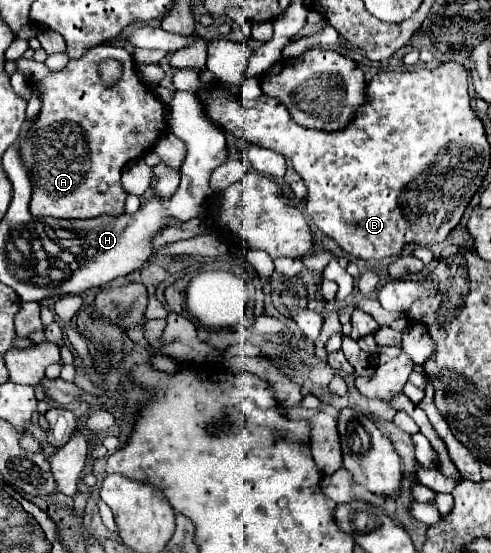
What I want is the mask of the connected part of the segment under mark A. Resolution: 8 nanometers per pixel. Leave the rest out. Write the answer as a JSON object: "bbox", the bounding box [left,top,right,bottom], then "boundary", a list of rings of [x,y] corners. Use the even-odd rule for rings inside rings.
{"bbox":[16,45,168,219],"boundary":[[[98,45],[88,49],[80,59],[70,59],[62,71],[50,71],[46,63],[24,59],[16,61],[16,71],[22,73],[34,91],[42,93],[42,107],[28,131],[20,137],[20,157],[28,169],[32,181],[30,213],[34,217],[58,217],[58,219],[92,219],[100,215],[118,217],[124,213],[126,193],[122,189],[122,169],[136,157],[142,157],[146,149],[160,139],[162,125],[168,129],[168,109],[158,101],[152,91],[136,75],[132,55],[124,47]],[[114,59],[122,65],[122,77],[114,85],[104,85],[100,77],[100,63]]]}

